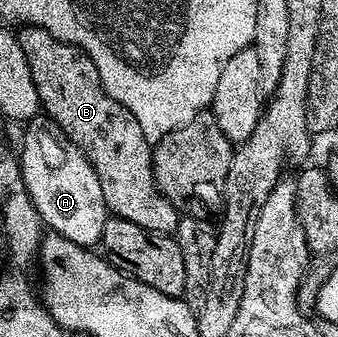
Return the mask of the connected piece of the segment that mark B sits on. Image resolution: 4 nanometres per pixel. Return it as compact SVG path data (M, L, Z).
M23 25L17 30L24 59L32 71L32 83L40 95L41 112L52 118L76 143L100 179L107 210L153 233L173 234L178 227L179 206L173 205L156 187L152 143L140 131L136 115L128 111L102 86L96 63L77 45L56 39L44 27Z

